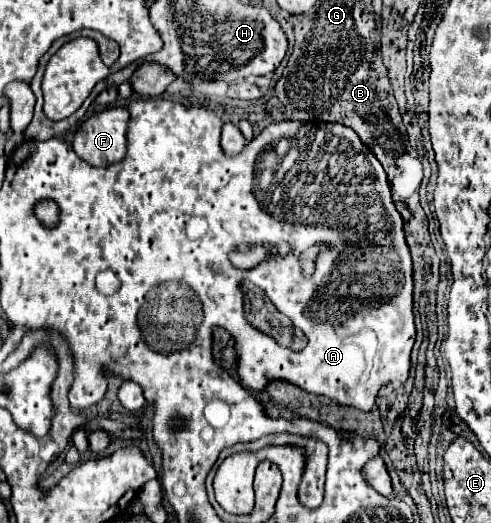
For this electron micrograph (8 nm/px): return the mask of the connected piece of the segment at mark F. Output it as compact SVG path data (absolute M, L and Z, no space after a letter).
M109 107L83 121L73 137L75 153L93 167L107 167L125 157L129 111Z

